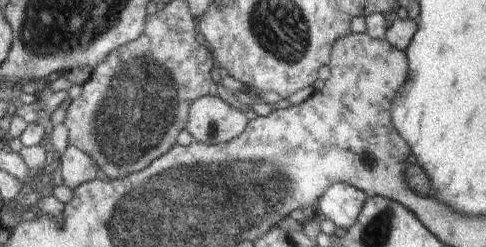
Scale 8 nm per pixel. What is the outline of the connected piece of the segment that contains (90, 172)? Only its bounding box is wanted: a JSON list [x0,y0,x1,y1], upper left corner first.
[61,145,101,190]

